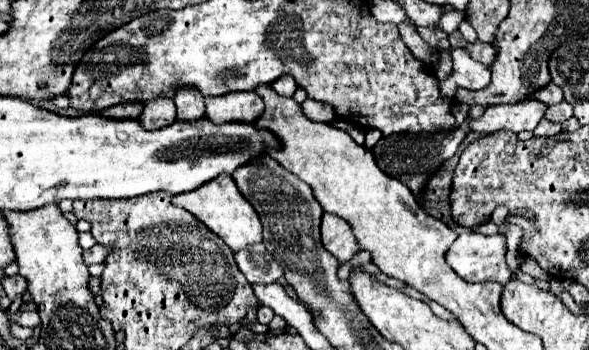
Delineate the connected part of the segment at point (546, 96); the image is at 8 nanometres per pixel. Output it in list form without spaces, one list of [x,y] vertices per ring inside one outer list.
[[[548,84],[546,88],[538,90],[538,92],[534,94],[534,98],[538,98],[540,102],[544,102],[546,106],[556,106],[556,104],[564,102],[564,98],[562,98],[562,90],[560,90],[556,84]]]

